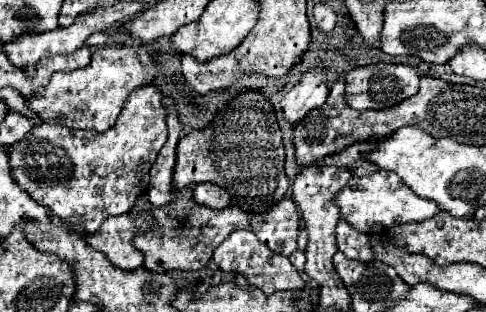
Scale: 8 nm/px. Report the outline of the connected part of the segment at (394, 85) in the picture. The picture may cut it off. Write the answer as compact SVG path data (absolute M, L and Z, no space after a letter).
M372 64L372 66L360 66L346 74L346 102L354 110L382 110L400 104L402 100L414 96L418 92L420 74L416 68L408 64Z

